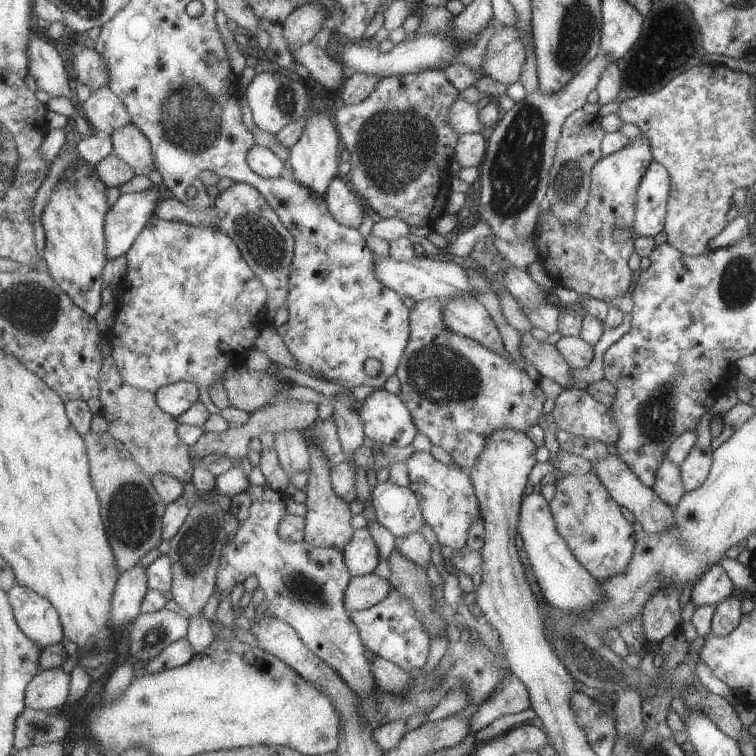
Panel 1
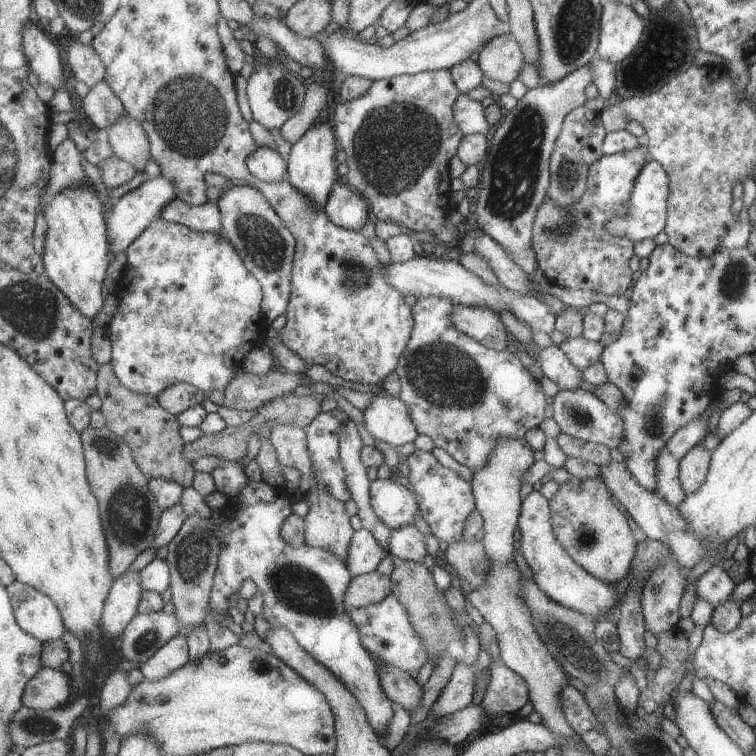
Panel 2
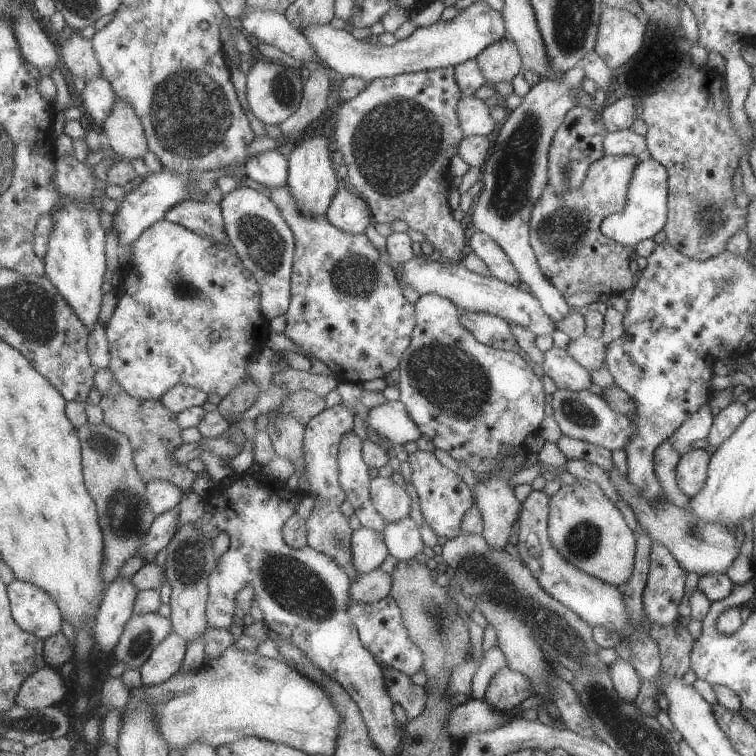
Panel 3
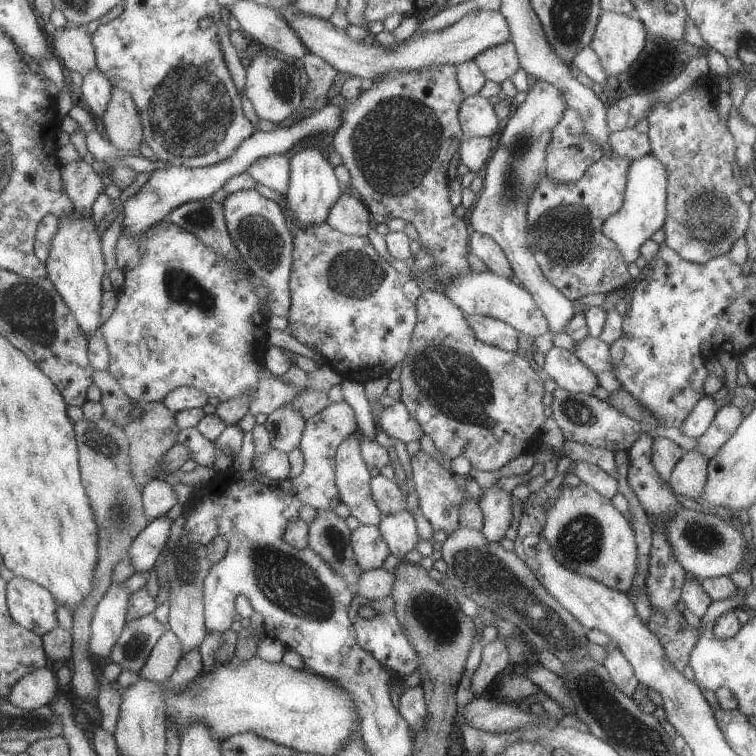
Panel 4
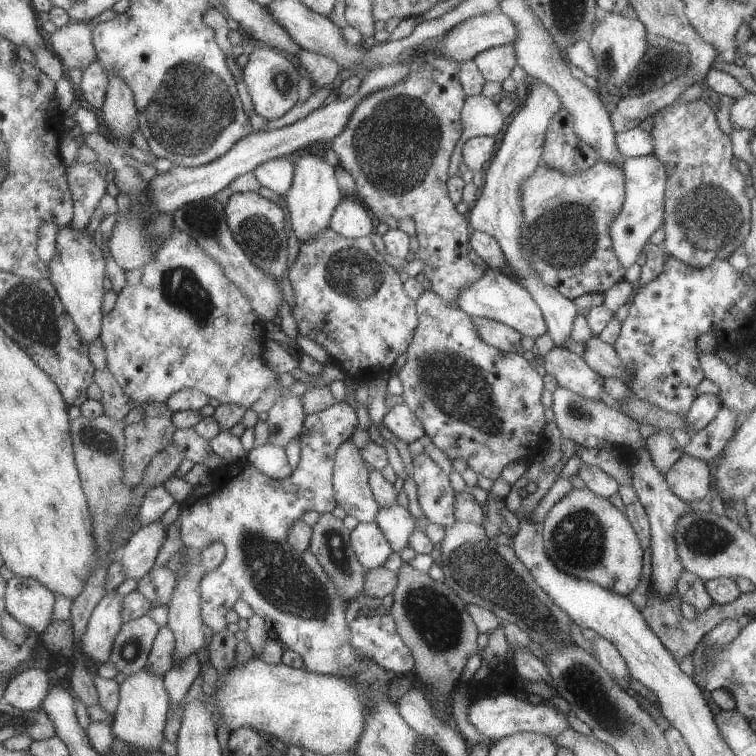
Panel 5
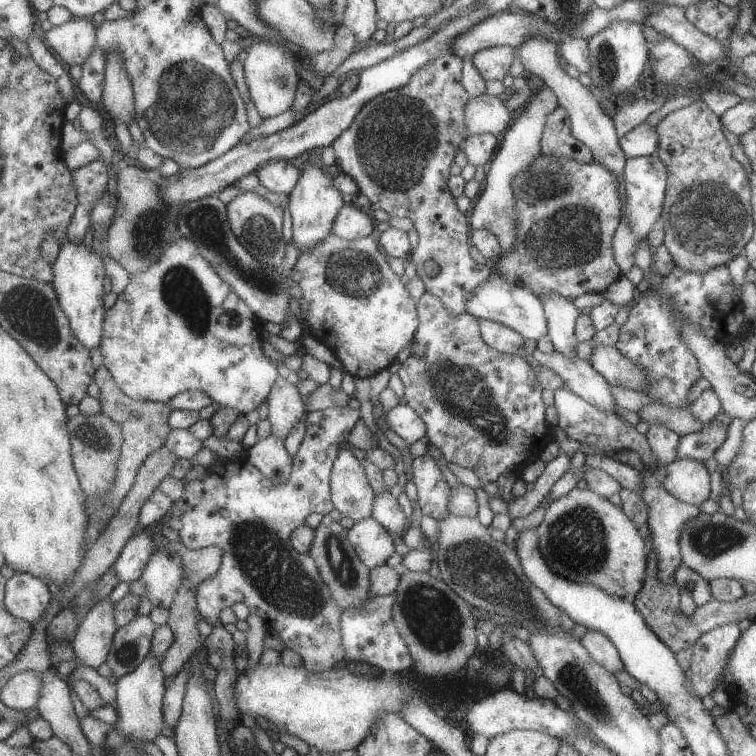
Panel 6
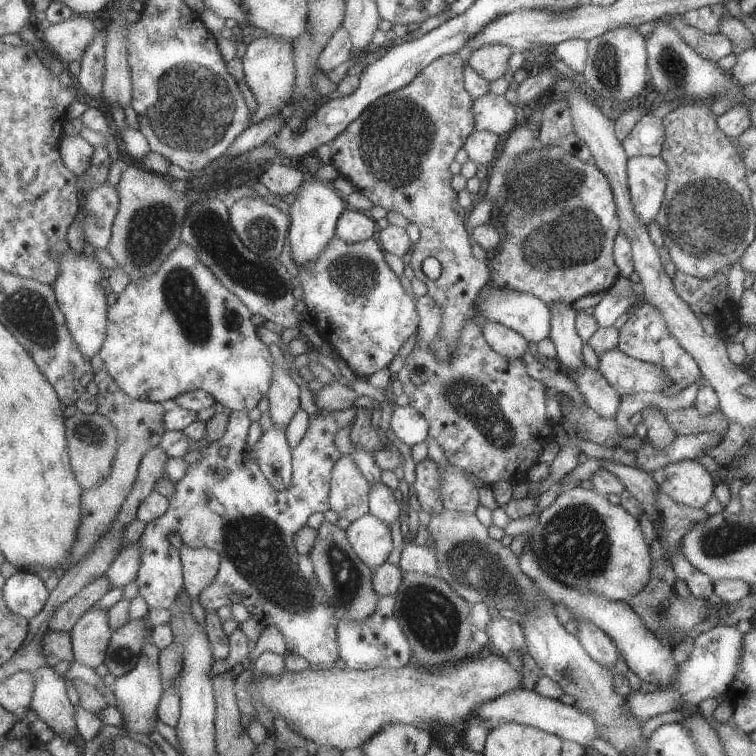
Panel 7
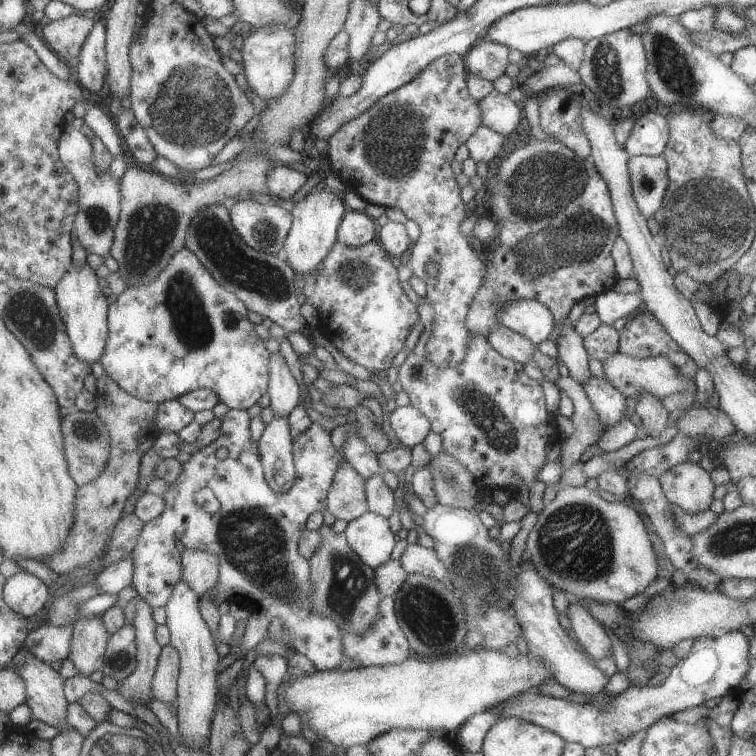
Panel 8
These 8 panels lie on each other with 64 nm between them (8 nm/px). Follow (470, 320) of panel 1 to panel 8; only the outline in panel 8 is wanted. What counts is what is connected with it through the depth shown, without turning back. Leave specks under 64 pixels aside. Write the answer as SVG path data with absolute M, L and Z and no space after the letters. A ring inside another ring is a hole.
M502 323L492 326L486 338L494 350L499 351L507 359L517 360L524 365L533 356L535 344Z

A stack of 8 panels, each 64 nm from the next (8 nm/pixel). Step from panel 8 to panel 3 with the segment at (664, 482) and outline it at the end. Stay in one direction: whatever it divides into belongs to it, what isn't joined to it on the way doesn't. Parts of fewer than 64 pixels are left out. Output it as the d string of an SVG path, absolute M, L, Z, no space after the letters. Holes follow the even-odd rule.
M690 449L683 454L676 467L676 478L680 490L691 499L702 490L707 479L711 452L707 449Z

